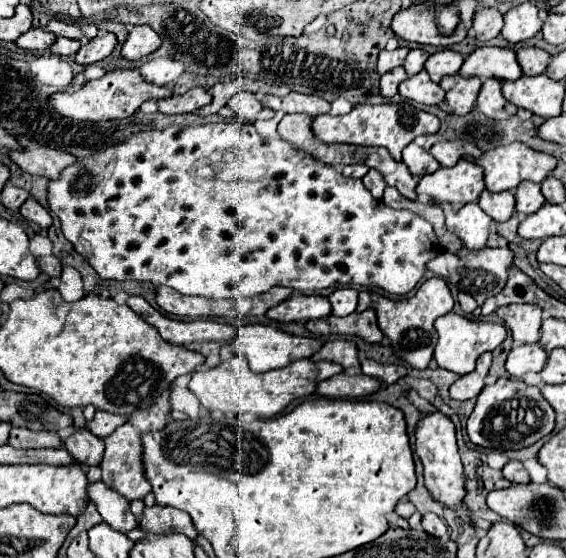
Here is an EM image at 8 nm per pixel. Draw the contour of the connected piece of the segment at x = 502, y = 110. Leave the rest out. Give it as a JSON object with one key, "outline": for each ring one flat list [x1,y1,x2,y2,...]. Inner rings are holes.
{"outline":[[485,79,481,93,477,97,477,107,481,113,485,113,491,119,507,119,515,115,517,107,513,107,501,93,501,81,499,79]]}

